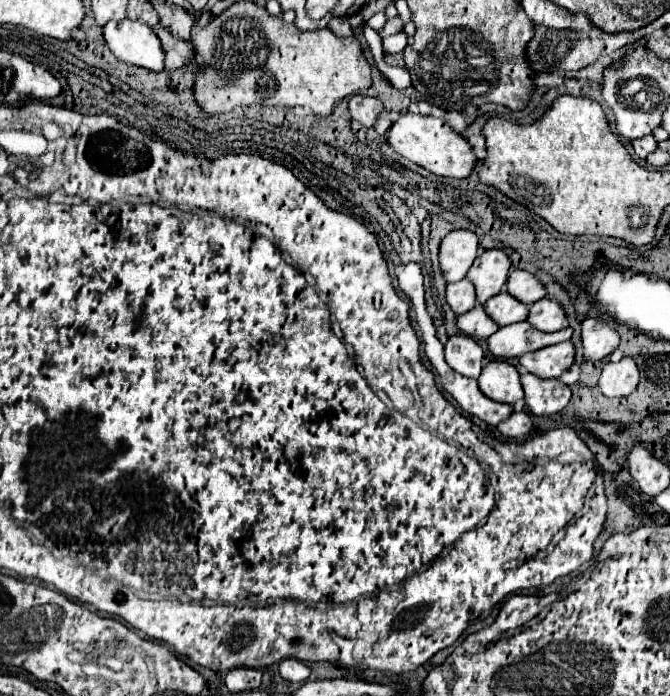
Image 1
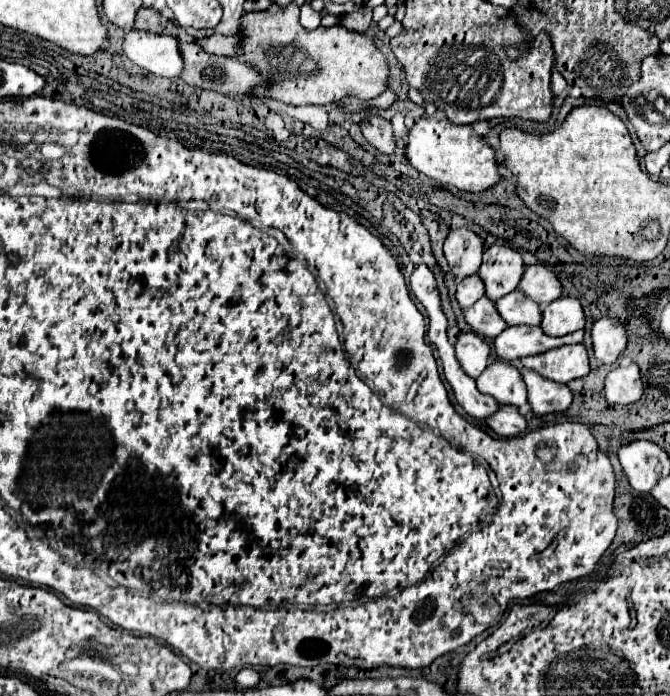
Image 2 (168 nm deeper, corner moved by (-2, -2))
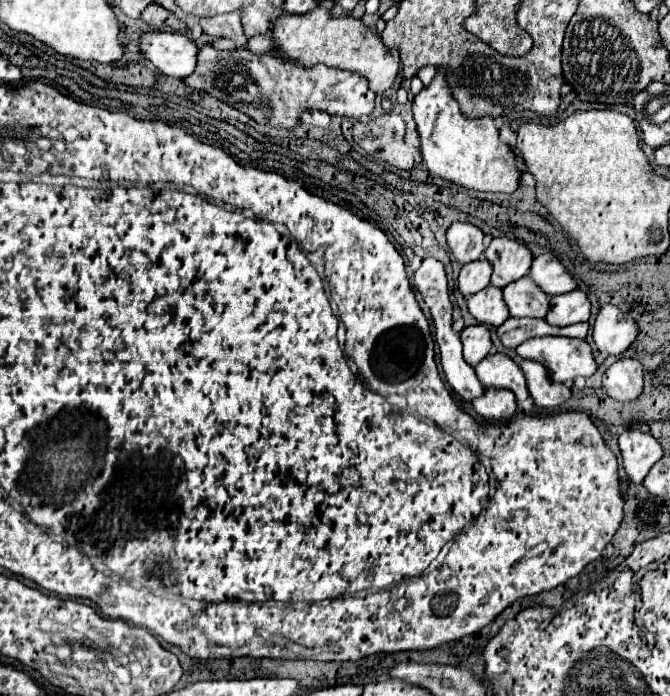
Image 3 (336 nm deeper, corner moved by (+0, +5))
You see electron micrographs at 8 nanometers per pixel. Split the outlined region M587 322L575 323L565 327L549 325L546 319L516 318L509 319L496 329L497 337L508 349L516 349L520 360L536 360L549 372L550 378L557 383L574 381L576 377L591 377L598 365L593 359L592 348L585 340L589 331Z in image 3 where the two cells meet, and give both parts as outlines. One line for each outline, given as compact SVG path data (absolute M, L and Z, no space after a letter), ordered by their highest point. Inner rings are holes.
M509 316L509 319L496 329L497 337L508 349L516 349L521 343L528 339L545 336L562 336L578 339L586 339L589 331L587 322L575 323L565 327L549 325L546 319L537 318L516 318Z
M545 336L528 339L516 347L517 355L520 360L536 360L541 363L549 372L550 378L557 383L574 381L576 377L591 377L595 374L598 365L593 359L592 348L585 339L562 337L562 336Z

